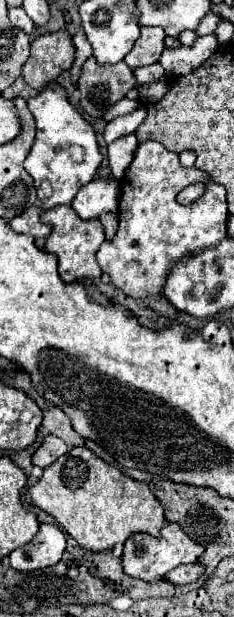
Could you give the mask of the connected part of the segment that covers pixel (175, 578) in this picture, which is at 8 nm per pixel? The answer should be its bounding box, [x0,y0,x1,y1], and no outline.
[165,562,205,586]

